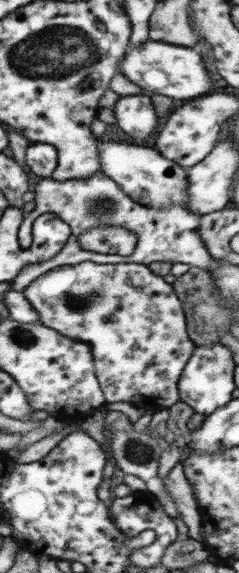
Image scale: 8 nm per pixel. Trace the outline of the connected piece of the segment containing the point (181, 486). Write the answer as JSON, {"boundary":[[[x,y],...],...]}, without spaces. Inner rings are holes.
{"boundary":[[[176,463],[176,466],[163,478],[163,485],[176,503],[181,519],[189,528],[189,538],[203,542],[201,512],[193,496],[193,486],[185,477],[185,472],[182,472],[182,464]]]}

